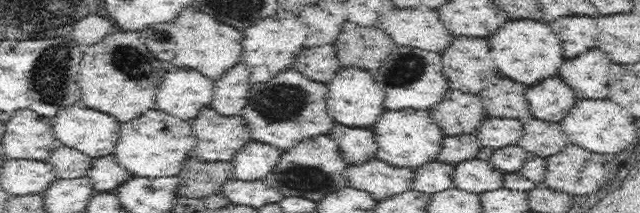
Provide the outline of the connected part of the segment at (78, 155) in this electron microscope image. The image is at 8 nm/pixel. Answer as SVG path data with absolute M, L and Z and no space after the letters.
M66 146L59 147L49 159L59 179L77 179L87 176L93 160L94 158L90 158L82 151Z

